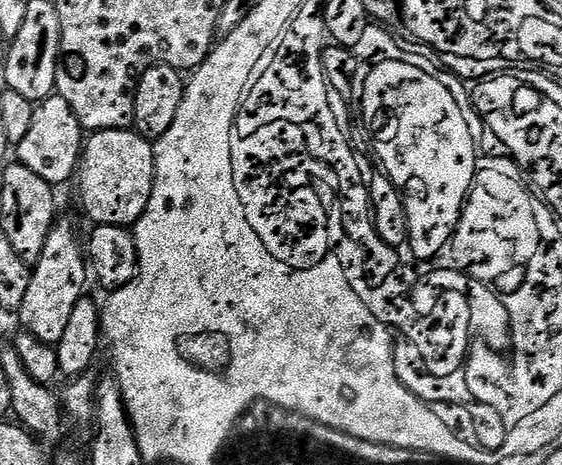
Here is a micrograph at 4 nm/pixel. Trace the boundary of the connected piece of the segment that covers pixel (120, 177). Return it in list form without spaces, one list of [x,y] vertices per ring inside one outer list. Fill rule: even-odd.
[[[110,128],[104,132],[91,132],[86,137],[83,155],[79,158],[77,181],[83,208],[92,225],[112,224],[113,226],[134,226],[141,218],[151,197],[155,181],[155,150],[152,141],[146,140],[134,130]]]

